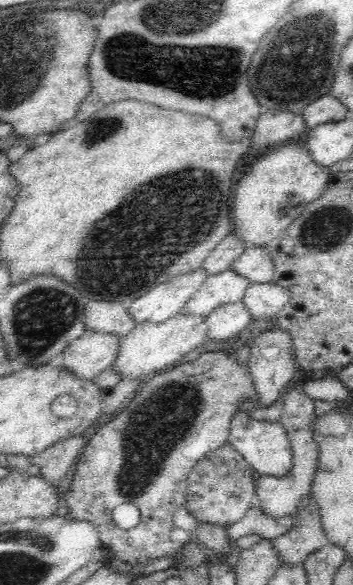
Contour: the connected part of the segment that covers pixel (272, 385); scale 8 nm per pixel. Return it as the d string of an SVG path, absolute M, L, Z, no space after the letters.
M282 328L261 332L249 345L251 355L247 365L256 391L256 406L265 408L280 400L287 387L294 382L295 370L298 367L293 355L292 336Z

